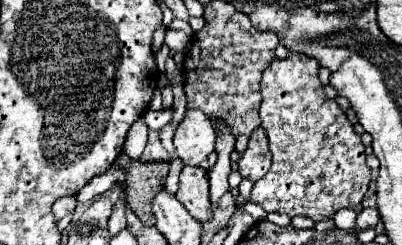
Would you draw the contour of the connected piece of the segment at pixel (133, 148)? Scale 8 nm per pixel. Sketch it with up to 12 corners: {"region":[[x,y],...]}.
{"region":[[140,116],[126,136],[124,152],[140,158],[148,126]]}

